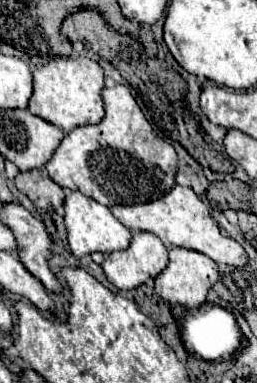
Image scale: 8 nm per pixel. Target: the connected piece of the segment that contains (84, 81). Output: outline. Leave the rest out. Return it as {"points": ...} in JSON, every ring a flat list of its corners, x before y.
{"points":[[56,56,48,64,36,68,34,76,34,94,30,98,28,110,46,122,62,128,72,130,84,124,98,124,104,118,100,90,104,88,104,72,98,62,90,58,62,58]]}

